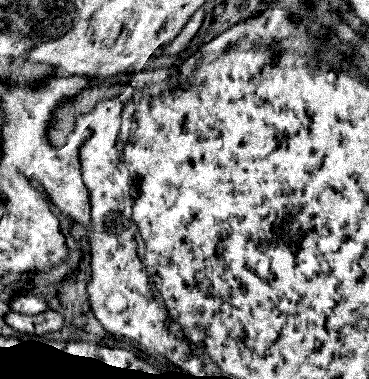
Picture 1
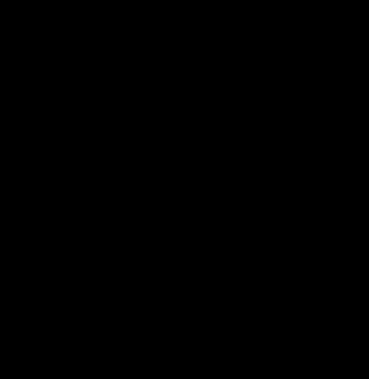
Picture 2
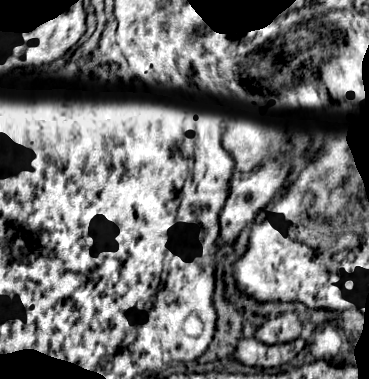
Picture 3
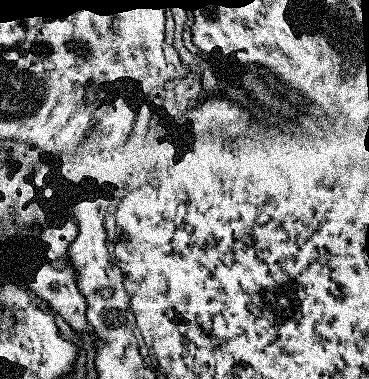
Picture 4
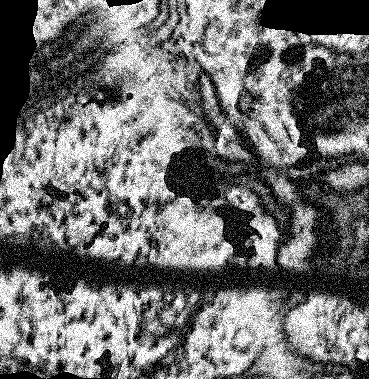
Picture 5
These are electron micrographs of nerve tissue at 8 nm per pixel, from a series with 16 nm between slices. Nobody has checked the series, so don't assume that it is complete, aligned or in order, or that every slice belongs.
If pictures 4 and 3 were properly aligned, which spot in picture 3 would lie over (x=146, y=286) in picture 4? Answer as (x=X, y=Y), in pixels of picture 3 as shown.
(x=156, y=206)

